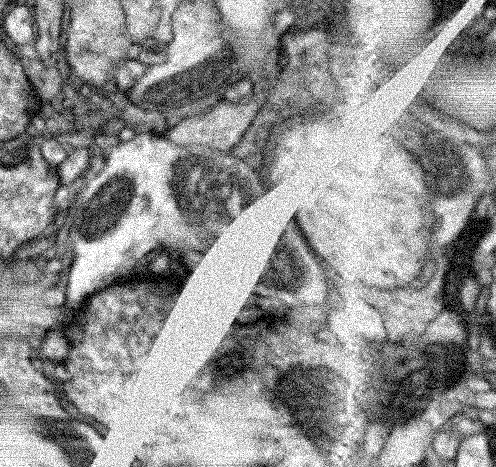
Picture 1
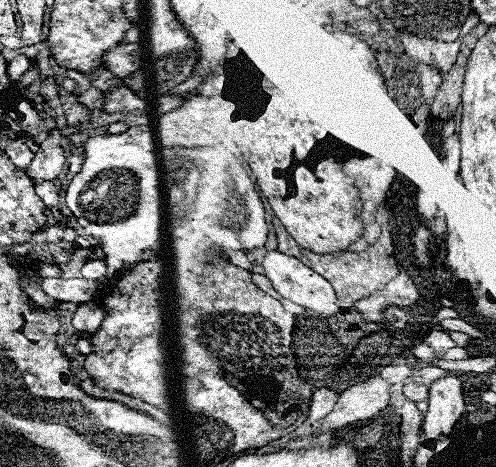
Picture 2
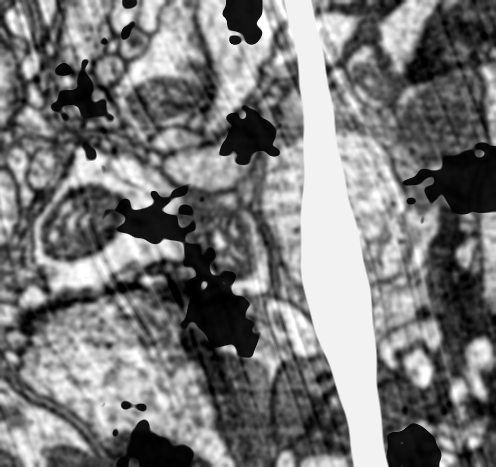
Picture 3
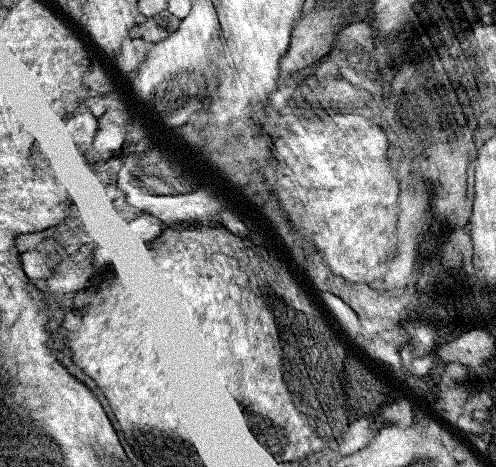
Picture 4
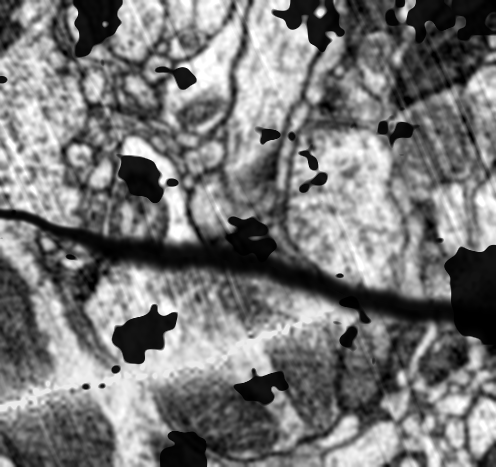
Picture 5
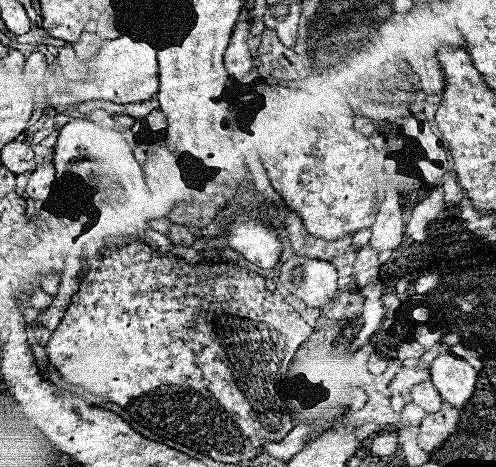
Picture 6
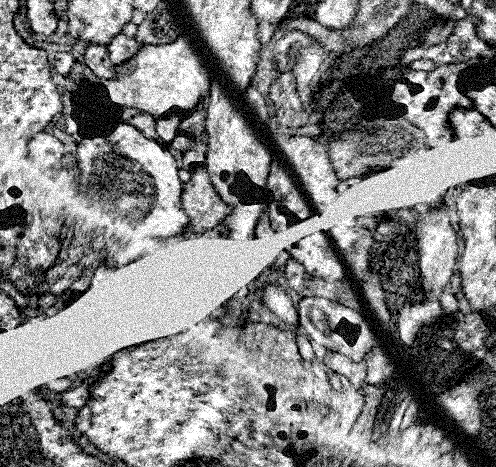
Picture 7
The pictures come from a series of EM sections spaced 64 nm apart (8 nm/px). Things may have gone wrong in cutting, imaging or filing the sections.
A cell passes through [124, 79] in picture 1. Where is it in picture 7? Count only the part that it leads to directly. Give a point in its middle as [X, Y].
[123, 47]

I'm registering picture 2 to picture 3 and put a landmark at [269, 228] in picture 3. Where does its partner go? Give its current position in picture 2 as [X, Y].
[250, 173]

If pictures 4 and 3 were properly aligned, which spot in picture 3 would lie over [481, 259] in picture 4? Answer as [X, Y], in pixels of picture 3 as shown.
[491, 263]

